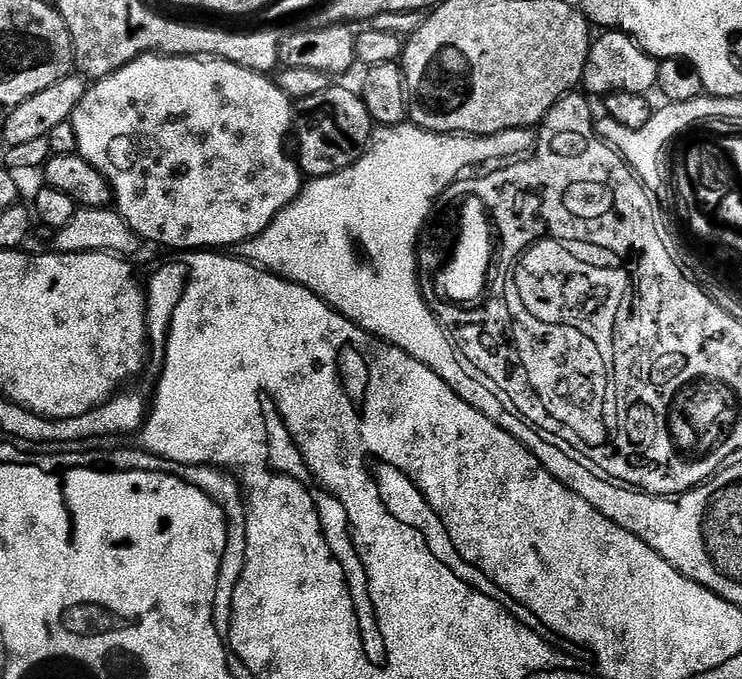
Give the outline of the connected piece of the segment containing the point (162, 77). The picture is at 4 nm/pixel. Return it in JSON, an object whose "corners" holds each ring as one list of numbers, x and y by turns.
{"corners":[[149,54,140,56,134,62,130,62,126,66,122,66,122,70,118,70,114,74,110,74,106,78,95,81,85,91,82,102,78,102,78,110,74,110,71,118,74,134,77,135,77,153,83,160,90,162,90,166,94,166,94,170,98,170,108,179,108,184,112,187,112,195,115,203,124,204,122,207,122,215,125,224,135,234,139,236,141,241,152,244,161,244,164,248,180,248,179,250,232,250,232,247,242,246,247,240,255,240,258,234,262,234,262,230,266,230,266,226,270,226,270,222,274,222,274,218,285,208,290,206,290,202,294,202,294,198,300,193,302,187,302,173,300,165,295,159,288,157,288,152,284,149,284,143,290,140,290,133,294,128,294,108,293,101,289,100,288,95,281,90,275,79,271,75,255,72,254,70,246,70,242,66,238,66,234,62,226,62,225,60,217,60,215,58,197,58,195,56,161,56,159,54]]}

